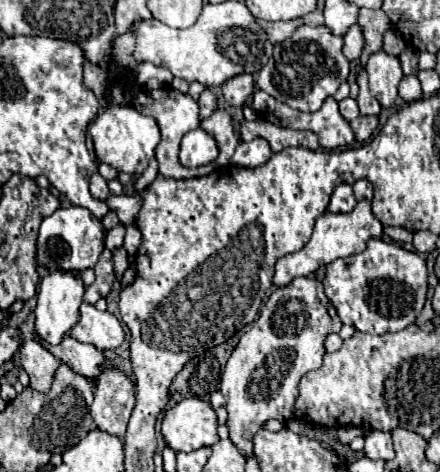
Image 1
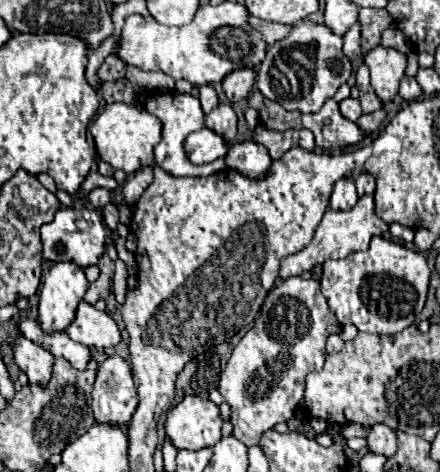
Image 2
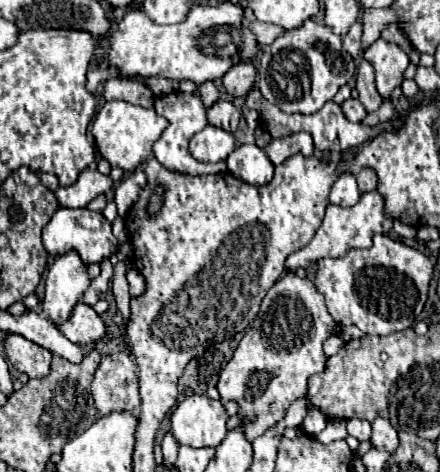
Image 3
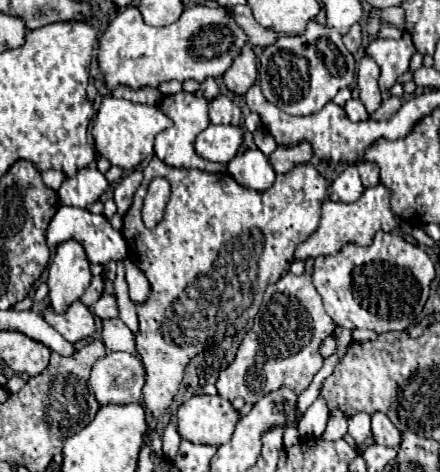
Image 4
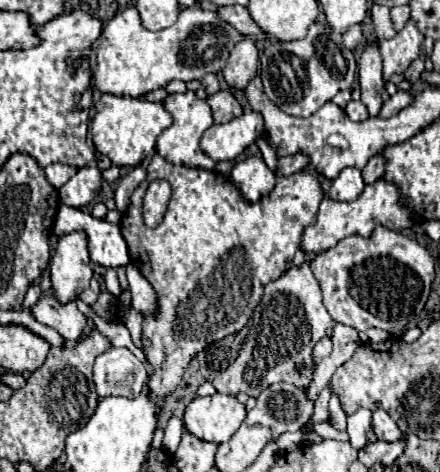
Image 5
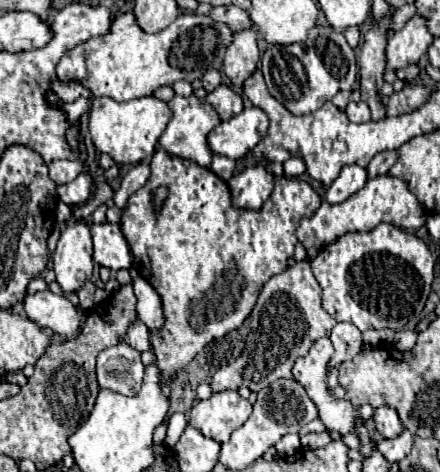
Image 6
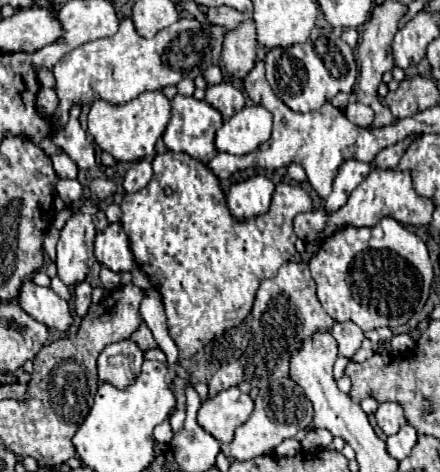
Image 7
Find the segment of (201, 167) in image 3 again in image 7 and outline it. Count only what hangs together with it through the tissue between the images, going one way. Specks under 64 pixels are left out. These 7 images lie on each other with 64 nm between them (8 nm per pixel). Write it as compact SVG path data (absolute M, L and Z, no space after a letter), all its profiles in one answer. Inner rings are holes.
M176 94L172 98L172 118L168 122L168 128L162 136L164 144L168 150L172 152L184 152L196 160L200 160L202 164L208 164L212 160L212 156L216 156L216 148L212 144L216 130L222 124L222 116L220 112L216 112L216 108L212 108L208 102L204 100L196 100L194 96L186 98Z

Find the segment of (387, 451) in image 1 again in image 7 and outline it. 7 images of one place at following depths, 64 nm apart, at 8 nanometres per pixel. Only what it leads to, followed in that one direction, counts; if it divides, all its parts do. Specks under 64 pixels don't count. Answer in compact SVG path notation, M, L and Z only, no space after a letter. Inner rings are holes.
M384 402L378 406L376 410L376 424L380 426L380 430L386 434L386 436L392 436L396 434L404 424L404 412L400 408L400 404L394 404L394 402Z

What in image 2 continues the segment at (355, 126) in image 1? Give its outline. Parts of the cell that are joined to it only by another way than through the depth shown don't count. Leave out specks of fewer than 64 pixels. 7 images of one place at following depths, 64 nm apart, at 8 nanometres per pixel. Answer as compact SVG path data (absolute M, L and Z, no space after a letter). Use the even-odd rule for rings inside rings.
M378 110L378 112L372 112L372 114L364 114L356 120L356 126L362 130L364 136L370 136L374 130L380 128L382 120L386 118L386 112L384 110Z

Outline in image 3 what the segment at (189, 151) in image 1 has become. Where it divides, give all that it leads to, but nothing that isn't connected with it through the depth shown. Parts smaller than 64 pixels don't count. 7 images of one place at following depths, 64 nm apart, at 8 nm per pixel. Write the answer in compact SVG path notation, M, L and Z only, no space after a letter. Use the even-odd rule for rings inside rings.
M206 126L190 140L190 154L200 162L220 162L228 158L228 152L232 152L234 136L224 132L222 128Z

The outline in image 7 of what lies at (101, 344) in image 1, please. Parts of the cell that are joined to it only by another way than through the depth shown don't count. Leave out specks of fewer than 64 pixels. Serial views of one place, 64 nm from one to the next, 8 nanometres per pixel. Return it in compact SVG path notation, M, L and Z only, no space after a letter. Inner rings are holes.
M24 280L18 302L26 314L38 322L44 322L48 328L66 332L74 324L68 302L54 294L52 288L36 286L32 280Z

